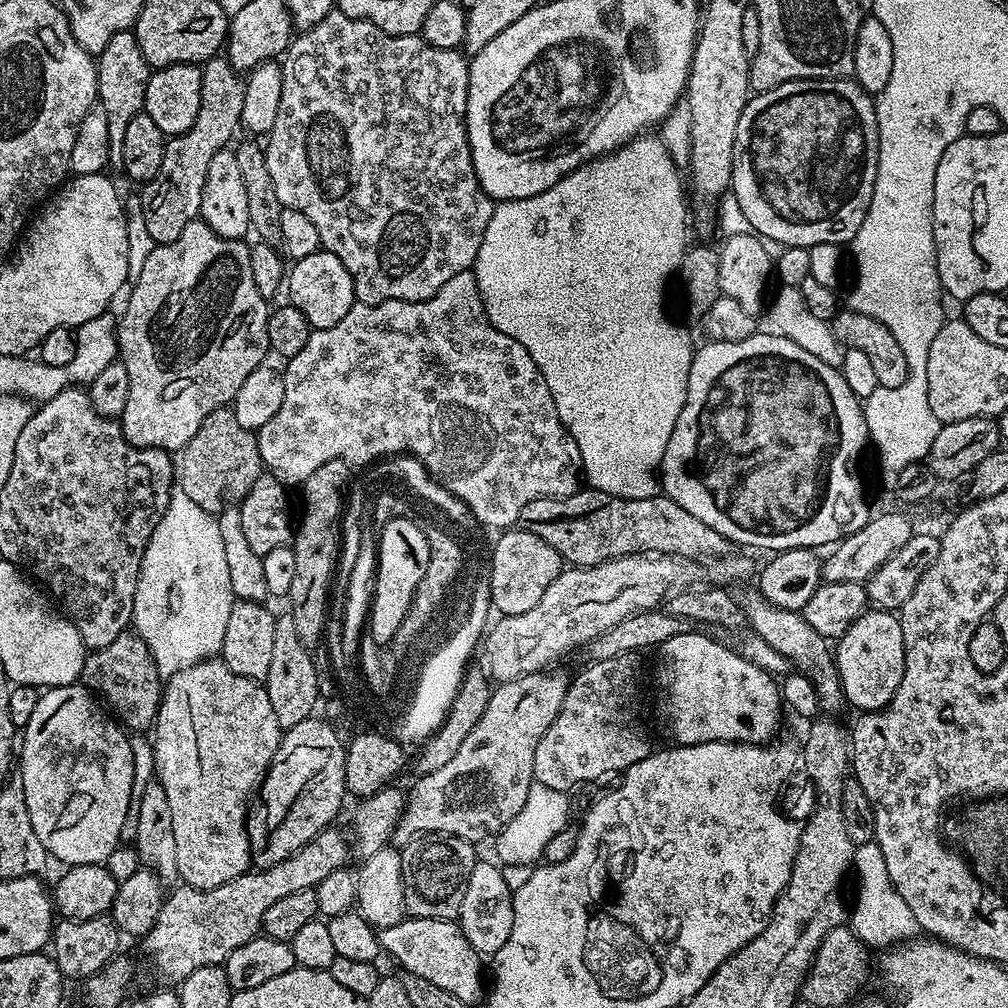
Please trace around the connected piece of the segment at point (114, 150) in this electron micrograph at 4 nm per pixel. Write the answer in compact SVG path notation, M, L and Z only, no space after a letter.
M135 31L119 32L106 42L106 50L102 50L96 60L96 95L102 110L106 110L106 122L110 129L110 154L108 163L113 169L122 169L122 138L126 135L126 126L133 118L144 110L146 98L146 82L151 78L153 69L146 62L142 50L138 46Z

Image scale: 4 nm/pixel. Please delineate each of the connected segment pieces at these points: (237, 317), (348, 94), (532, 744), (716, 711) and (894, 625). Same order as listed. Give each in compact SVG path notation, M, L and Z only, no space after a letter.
M199 218L190 222L186 230L174 242L169 244L158 244L156 249L146 258L146 263L142 265L142 274L131 285L132 293L128 296L128 305L124 308L124 313L119 313L118 327L116 329L116 343L118 345L119 359L123 360L126 366L126 374L130 374L130 398L126 398L126 410L118 418L118 423L124 430L124 436L134 446L139 448L160 448L169 454L179 453L180 449L198 434L198 426L206 422L214 410L226 408L235 400L242 382L246 382L249 374L254 374L256 368L265 363L264 360L270 356L268 346L268 313L270 311L269 301L258 294L258 286L254 286L254 273L250 267L250 247L244 240L231 240L222 238L206 226L206 222Z
M339 10L326 14L318 26L301 31L282 57L282 102L278 106L278 119L263 145L266 167L270 169L270 178L274 182L280 205L290 210L302 210L302 214L306 214L306 218L310 218L318 230L321 249L334 254L334 258L338 258L346 270L350 270L356 299L361 304L381 304L387 300L425 300L446 286L454 274L469 271L476 263L478 246L482 246L482 234L486 234L486 226L490 226L494 202L482 190L478 174L474 174L466 126L468 66L469 61L463 51L455 48L438 50L438 46L430 46L419 34L391 36L386 34L386 30L378 30L374 22L355 20Z
M551 671L526 674L522 678L514 678L505 684L496 684L492 697L488 699L486 710L482 710L482 718L478 718L478 726L466 734L458 754L446 762L446 766L438 766L438 770L417 775L416 785L406 792L404 815L392 832L391 843L403 846L412 839L426 832L438 832L441 836L457 836L469 842L495 838L507 826L510 818L522 810L526 803L526 794L530 794L530 786L535 781L534 750L538 750L538 742L542 742L542 734L550 730L554 718L562 710L562 702L568 693L569 677Z
M700 632L674 634L655 653L660 716L669 741L676 746L719 740L769 743L780 728L782 697L777 677L742 658L735 647L727 648Z
M869 610L862 613L834 644L834 663L844 691L844 699L861 713L877 712L894 698L906 666L906 650L900 618L896 612Z

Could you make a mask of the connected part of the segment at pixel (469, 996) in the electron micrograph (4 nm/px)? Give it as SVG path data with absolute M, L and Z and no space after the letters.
M406 918L398 922L398 926L379 929L378 935L381 949L389 952L404 972L426 978L426 982L434 982L434 986L442 986L442 990L450 990L454 998L462 998L469 1006L476 1006L479 1000L481 1003L485 999L486 976L480 973L481 953L470 946L456 920Z

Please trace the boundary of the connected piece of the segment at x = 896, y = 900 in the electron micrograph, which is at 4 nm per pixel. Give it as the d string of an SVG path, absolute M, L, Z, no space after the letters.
M875 839L865 844L855 845L852 854L852 867L854 869L854 880L856 876L856 905L850 908L850 927L854 935L876 950L884 950L889 946L905 943L917 935L918 925L910 906L902 902L902 894L894 890L890 882L890 874L886 874L886 858L882 858L882 850L876 845Z

